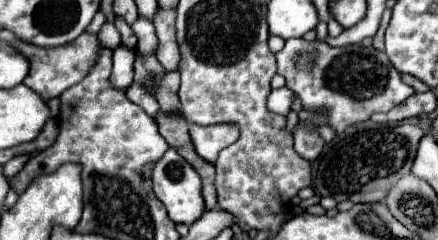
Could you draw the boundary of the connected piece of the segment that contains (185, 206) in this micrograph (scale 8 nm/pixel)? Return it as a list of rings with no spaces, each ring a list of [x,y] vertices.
[[[169,149],[153,167],[153,191],[155,197],[167,207],[167,215],[173,223],[195,223],[205,213],[205,201],[203,201],[203,183],[197,171],[179,155],[175,149]]]

